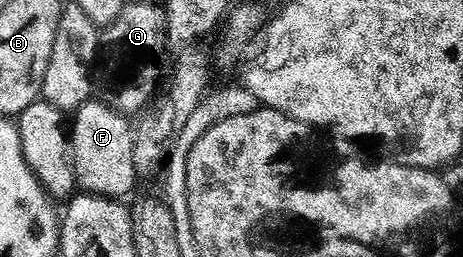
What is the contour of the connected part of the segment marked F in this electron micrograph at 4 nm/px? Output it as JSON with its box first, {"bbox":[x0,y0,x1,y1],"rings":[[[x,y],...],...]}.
{"bbox":[70,97,138,200],"rings":[[[96,97],[71,116],[70,158],[72,172],[76,175],[76,187],[89,195],[101,195],[105,199],[123,200],[138,183],[134,169],[134,127],[125,116],[115,111],[107,102],[99,103]]]}

